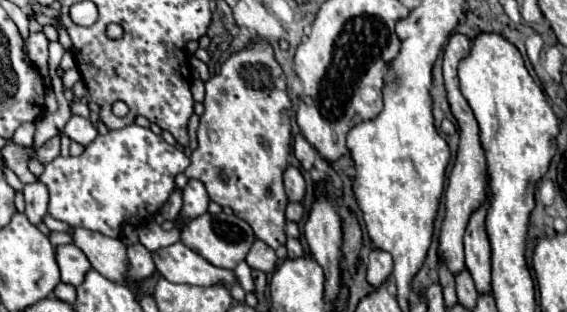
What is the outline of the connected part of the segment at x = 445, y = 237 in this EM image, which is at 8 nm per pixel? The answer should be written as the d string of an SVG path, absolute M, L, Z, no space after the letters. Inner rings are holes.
M452 35L446 49L444 49L444 85L448 91L448 103L450 109L454 113L454 117L458 119L458 127L460 127L460 145L458 145L458 155L456 155L456 163L450 171L448 177L448 189L446 189L446 217L444 217L444 225L440 231L440 247L438 247L438 255L442 261L446 261L446 267L450 269L450 273L458 275L464 269L464 249L462 249L462 237L468 225L470 215L484 205L486 201L486 193L488 193L488 173L486 173L486 159L484 159L484 149L478 141L478 121L474 121L474 113L470 113L470 105L468 101L462 97L460 93L460 83L458 83L458 63L468 57L470 53L470 39L466 35Z

